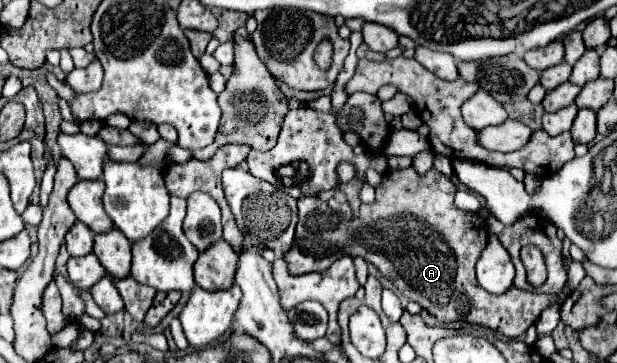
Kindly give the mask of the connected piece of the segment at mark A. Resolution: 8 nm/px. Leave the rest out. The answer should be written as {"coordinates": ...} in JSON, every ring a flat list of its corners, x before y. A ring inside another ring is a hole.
{"coordinates":[[415,168,405,170,389,170,383,174,383,182,375,188,377,196,373,204,361,204,361,212,355,220,345,220,339,212,331,210,327,202,315,196,301,196,299,198,299,222,295,232,293,248,283,256,291,274,307,274,307,272,323,272,341,256,361,256,363,260,371,262,381,276,391,280,397,290,409,300,421,304,429,314,433,314,439,322,471,322,479,326,487,326,509,340,515,340,527,332,531,324,537,322,541,312,551,306,559,304,555,294,533,294,519,288,509,288,509,292,501,296,493,296,485,292,477,278,475,278,475,262,479,260,485,244,487,244,487,220,477,212,463,212,455,206,455,184,437,172,435,168,425,172,423,176,415,172]]}

